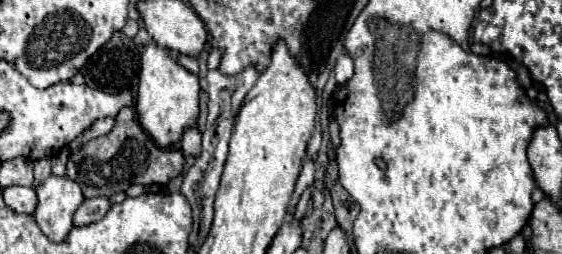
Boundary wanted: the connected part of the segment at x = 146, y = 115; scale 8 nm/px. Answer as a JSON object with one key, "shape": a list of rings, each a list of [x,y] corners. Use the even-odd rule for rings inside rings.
{"shape":[[[147,44],[141,54],[141,76],[137,90],[137,116],[145,132],[159,144],[159,148],[169,148],[183,138],[187,128],[197,126],[199,118],[199,78],[185,68],[181,68],[169,54],[167,48],[157,44]]]}

